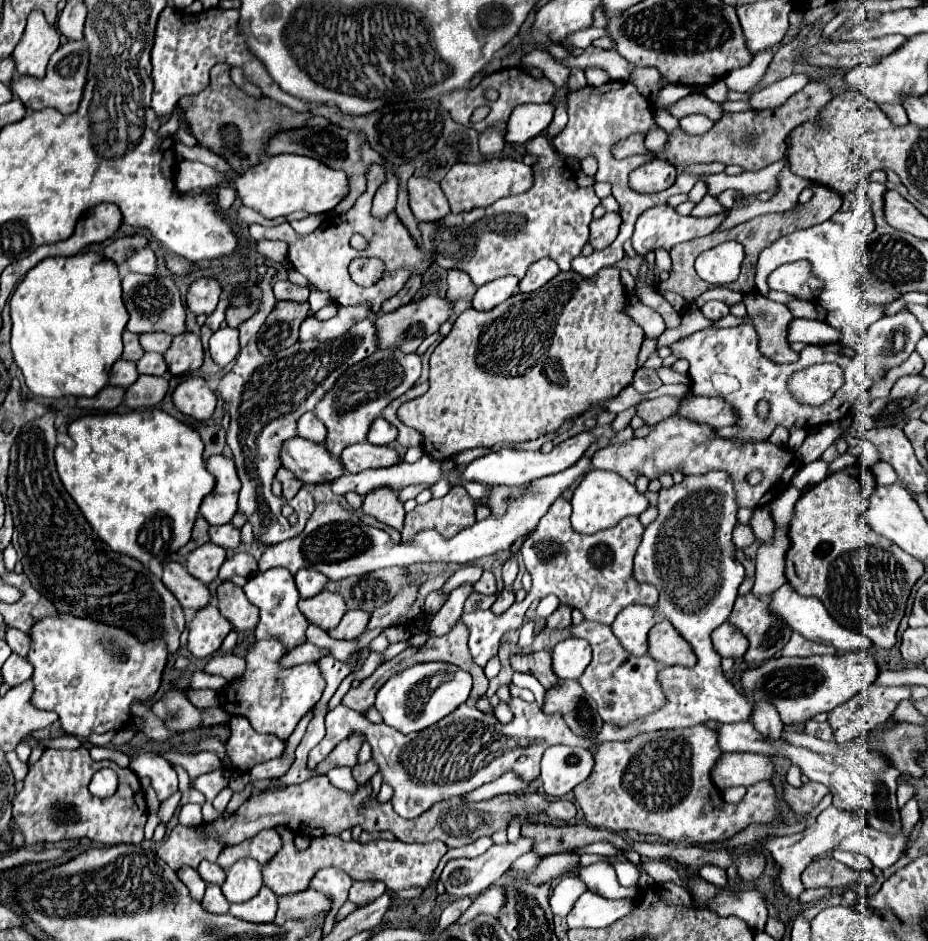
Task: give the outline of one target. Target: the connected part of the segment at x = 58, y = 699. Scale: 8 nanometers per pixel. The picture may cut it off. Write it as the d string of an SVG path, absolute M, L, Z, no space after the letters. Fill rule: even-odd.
M58 615L38 621L32 631L32 647L28 651L28 661L34 665L34 695L32 703L38 709L56 711L62 729L76 737L88 737L92 733L106 733L110 729L122 729L130 721L130 703L134 699L148 701L160 687L160 677L166 665L168 651L162 641L140 643L134 635L124 629L102 625L90 619L76 619L74 615Z

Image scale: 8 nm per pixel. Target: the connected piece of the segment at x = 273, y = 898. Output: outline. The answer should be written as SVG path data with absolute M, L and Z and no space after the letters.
M262 887L260 893L254 895L250 901L230 907L230 915L252 923L272 921L276 917L276 911L278 911L278 895L274 891L268 891L268 887Z

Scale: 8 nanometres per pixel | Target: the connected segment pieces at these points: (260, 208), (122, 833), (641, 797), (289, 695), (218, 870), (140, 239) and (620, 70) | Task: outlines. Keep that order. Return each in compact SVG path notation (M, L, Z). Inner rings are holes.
M270 155L264 157L262 163L246 171L244 175L236 175L230 179L236 187L236 195L242 205L262 213L266 219L274 219L280 215L290 215L294 211L306 213L328 213L340 203L340 199L348 193L346 173L334 171L324 163L302 157L302 155Z
M86 747L78 749L46 749L42 757L30 767L28 775L24 777L24 787L20 793L16 793L12 801L12 817L16 823L16 831L24 835L24 845L30 847L34 843L56 843L62 839L82 839L88 837L102 845L120 845L120 843L140 843L144 839L144 825L148 819L148 809L144 801L144 791L140 787L138 777L130 769L118 767L114 761L92 761ZM110 767L118 775L118 789L112 797L96 799L88 791L88 783L92 775L102 769Z
M694 725L688 729L660 729L640 733L628 741L608 741L598 747L596 765L592 775L574 789L576 801L580 803L586 819L594 827L610 831L636 831L644 835L660 835L666 843L712 843L724 841L746 829L752 823L770 823L778 815L776 789L762 781L754 787L754 793L746 793L738 805L730 805L722 799L718 787L710 781L710 769L720 755L716 743L716 731Z
M276 639L258 641L246 655L246 671L244 675L228 683L220 691L220 707L222 709L238 709L238 715L244 715L250 719L252 727L260 733L272 733L278 739L286 741L302 715L310 711L322 697L322 691L326 687L320 669L316 663L304 663L290 669L280 669L278 661L284 655L284 647Z
M202 861L200 865L198 865L198 875L206 881L206 883L216 883L216 885L222 885L224 883L224 879L226 879L226 873L224 873L224 869L220 867L220 865L216 865L216 863L210 863L210 861Z
M134 233L134 235L124 235L124 237L118 237L118 239L114 239L106 249L104 249L104 257L108 257L108 259L112 259L112 261L116 261L116 263L122 263L124 259L126 259L126 251L128 249L132 249L132 247L144 247L148 241L146 241L146 237L144 235L138 235L138 233Z
M588 47L580 57L572 57L570 59L570 67L580 67L580 69L588 69L588 67L598 67L604 69L608 73L610 79L628 79L630 77L630 63L618 55L614 49L604 51L604 49L596 49L596 47Z

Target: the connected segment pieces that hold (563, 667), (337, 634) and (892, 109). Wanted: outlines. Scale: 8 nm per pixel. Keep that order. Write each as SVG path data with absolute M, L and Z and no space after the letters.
M578 637L560 641L552 651L552 667L560 679L578 679L590 665L590 659L592 659L592 649L588 647L586 639Z
M346 611L340 625L330 629L328 635L334 639L356 639L358 635L364 633L364 627L368 625L370 615L364 611Z
M880 105L880 107L894 124L902 126L909 123L906 111L900 105Z

